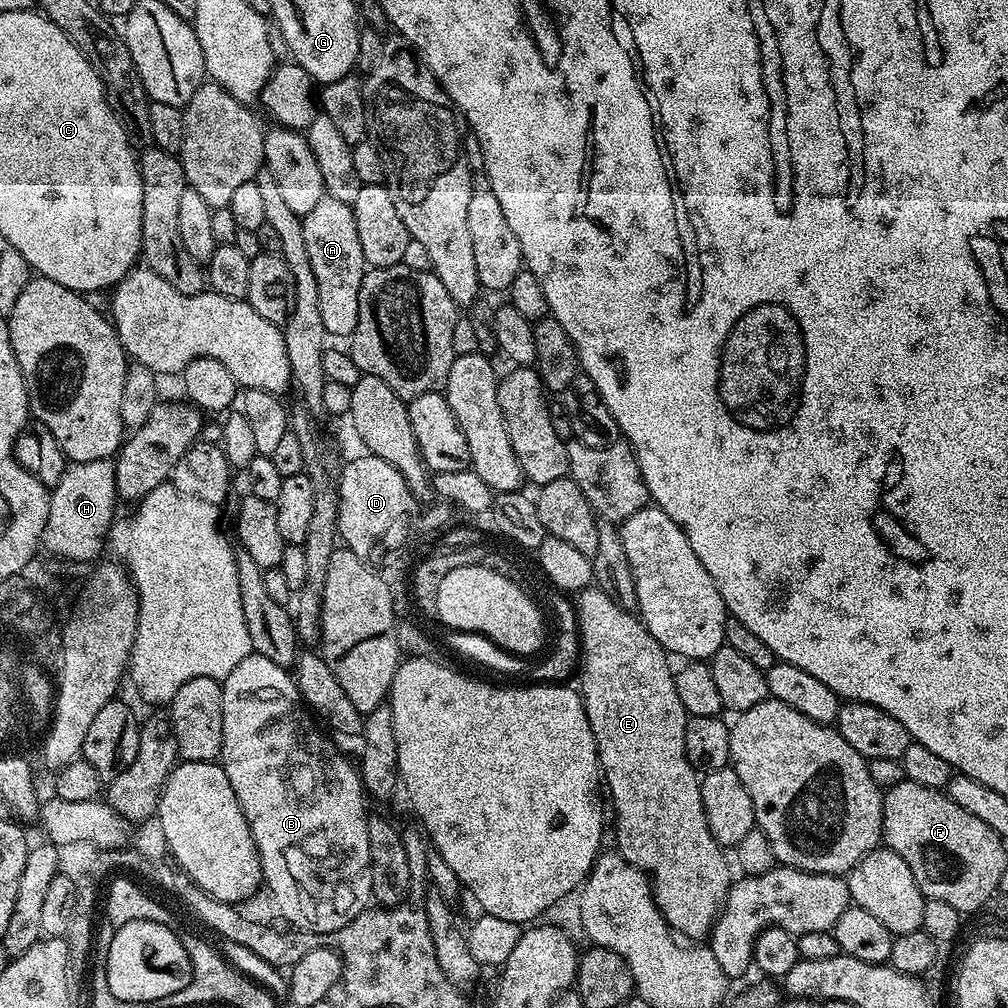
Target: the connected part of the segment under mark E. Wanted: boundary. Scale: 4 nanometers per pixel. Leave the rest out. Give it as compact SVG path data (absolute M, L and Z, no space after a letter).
M583 588L574 603L582 653L578 691L594 734L602 784L611 811L616 811L615 847L623 860L641 868L651 880L654 902L673 933L689 936L692 942L703 941L700 939L711 933L724 911L734 875L729 857L724 857L725 849L710 834L710 826L706 826L701 777L686 758L686 726L690 717L682 706L682 698L678 698L674 668L668 665L669 653L649 634L639 615L618 606L601 588Z

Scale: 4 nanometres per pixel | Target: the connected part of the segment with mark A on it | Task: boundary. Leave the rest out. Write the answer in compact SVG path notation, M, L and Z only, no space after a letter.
M325 194L318 206L303 216L302 235L306 241L306 254L310 257L310 270L314 270L314 278L318 281L322 326L326 326L329 337L351 337L354 326L358 326L358 290L362 290L366 271L351 204L338 202L338 198Z

